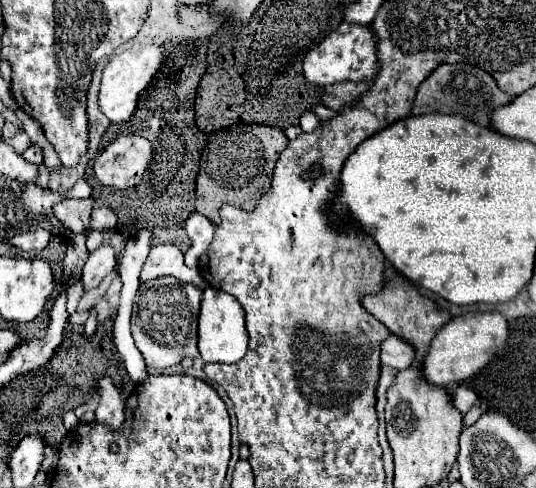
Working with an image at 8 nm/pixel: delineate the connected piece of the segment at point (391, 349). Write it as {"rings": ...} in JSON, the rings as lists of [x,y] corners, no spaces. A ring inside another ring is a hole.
{"rings":[[[388,335],[384,341],[382,341],[382,345],[380,345],[380,361],[382,361],[382,365],[388,365],[388,367],[394,367],[394,369],[398,369],[398,371],[402,371],[402,369],[406,369],[410,363],[412,363],[412,359],[414,359],[414,349],[412,349],[412,345],[408,345],[408,343],[404,343],[400,337],[396,337],[396,335]]]}

